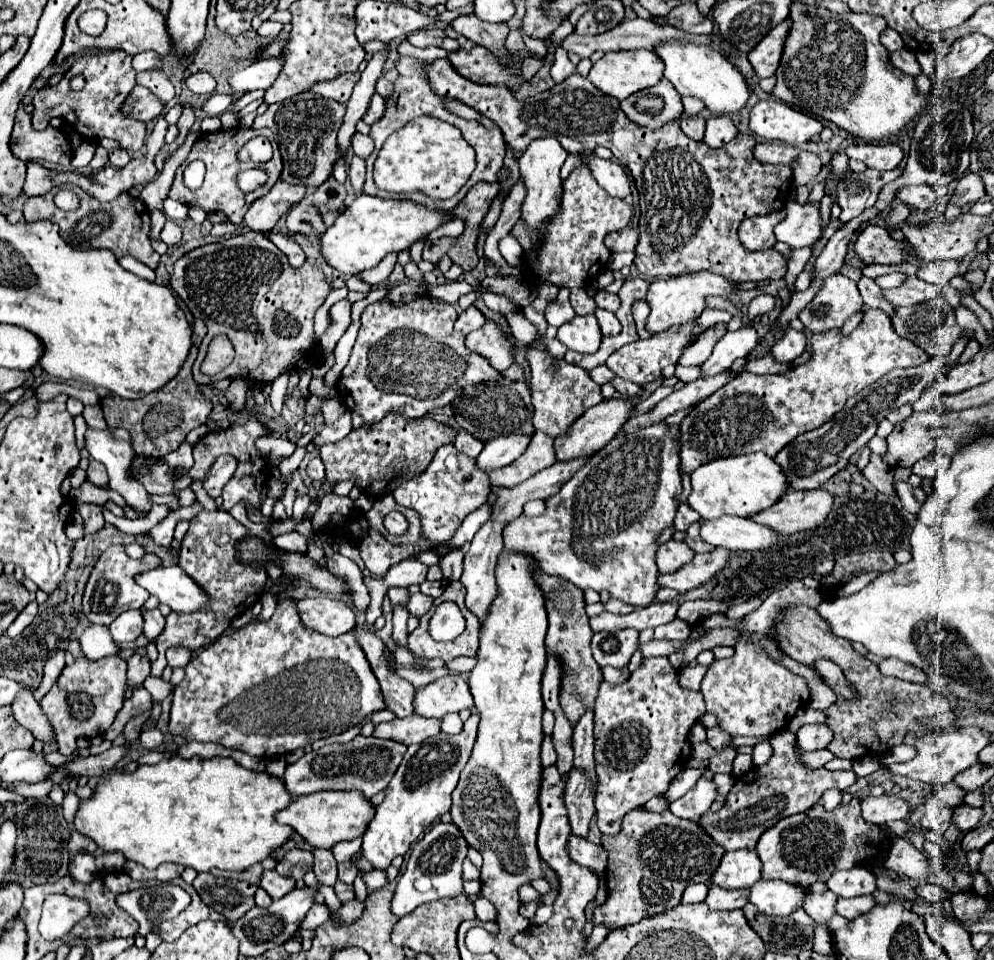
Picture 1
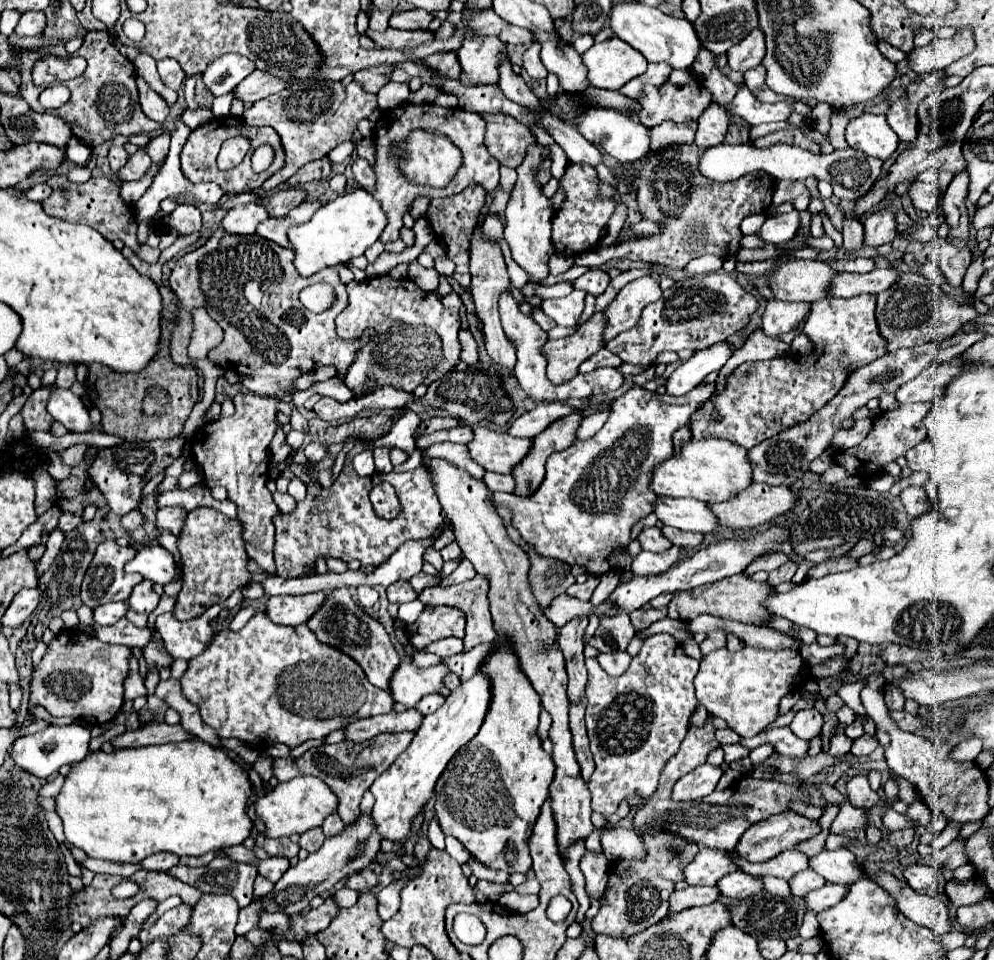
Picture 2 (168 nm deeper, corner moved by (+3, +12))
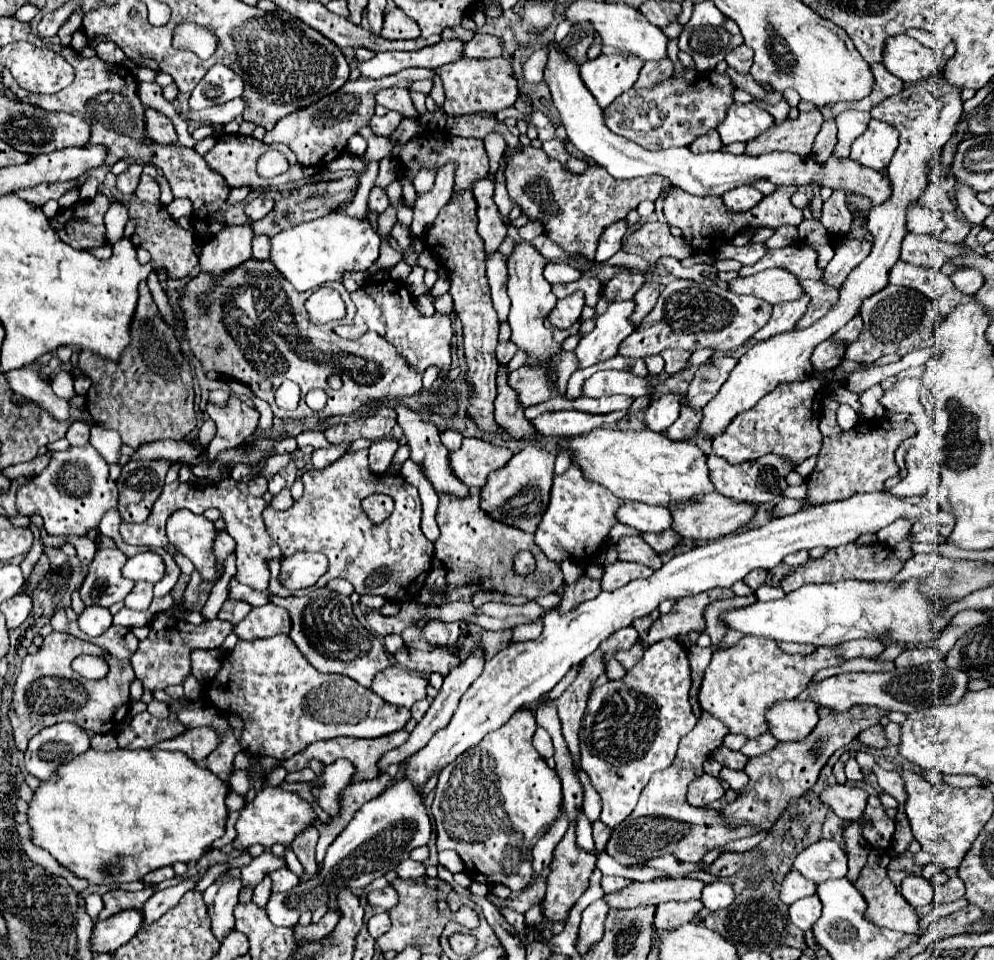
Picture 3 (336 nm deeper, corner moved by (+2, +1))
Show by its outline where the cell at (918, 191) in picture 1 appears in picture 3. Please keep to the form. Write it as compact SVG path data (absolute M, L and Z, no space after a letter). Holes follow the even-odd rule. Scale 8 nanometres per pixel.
M944 212L944 214L942 214L942 220L944 220L944 224L946 224L944 232L940 234L940 238L942 238L944 242L952 242L952 244L962 242L962 240L966 238L966 234L970 232L970 222L958 218L954 212Z

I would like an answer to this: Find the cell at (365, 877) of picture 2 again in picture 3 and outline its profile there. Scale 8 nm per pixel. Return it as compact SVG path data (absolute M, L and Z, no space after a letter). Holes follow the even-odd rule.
M386 886L384 890L374 890L368 894L368 904L370 906L380 906L380 910L390 910L392 906L396 906L398 896L394 892L394 888Z

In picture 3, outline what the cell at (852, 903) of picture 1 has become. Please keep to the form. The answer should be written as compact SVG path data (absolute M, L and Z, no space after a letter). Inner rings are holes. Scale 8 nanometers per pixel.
M808 896L790 906L790 920L804 932L812 930L814 920L818 920L820 914L822 914L822 902L818 900L818 896Z

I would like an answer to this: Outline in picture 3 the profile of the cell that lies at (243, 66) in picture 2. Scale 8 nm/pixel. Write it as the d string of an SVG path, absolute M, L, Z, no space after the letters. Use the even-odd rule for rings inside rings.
M216 64L206 72L206 76L192 90L190 108L202 110L208 106L224 104L232 98L242 96L242 88L244 88L242 78L232 68Z

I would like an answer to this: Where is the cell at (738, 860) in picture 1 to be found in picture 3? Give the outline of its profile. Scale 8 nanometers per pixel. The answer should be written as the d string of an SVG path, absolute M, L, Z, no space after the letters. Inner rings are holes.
M668 878L656 882L634 882L620 892L606 894L610 908L634 908L640 904L660 904L668 900L700 898L706 884L694 878Z

